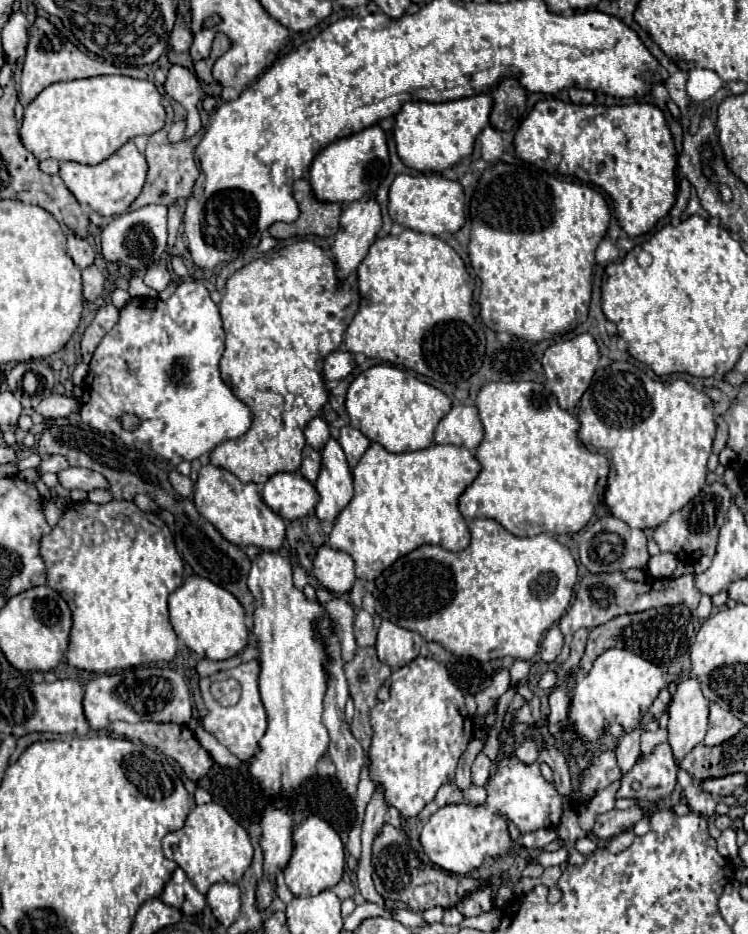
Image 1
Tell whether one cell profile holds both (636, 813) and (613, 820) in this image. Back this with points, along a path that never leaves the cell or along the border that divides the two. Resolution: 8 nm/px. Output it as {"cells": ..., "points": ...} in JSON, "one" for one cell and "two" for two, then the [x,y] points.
{"cells":"one","points":[[624,818]]}

